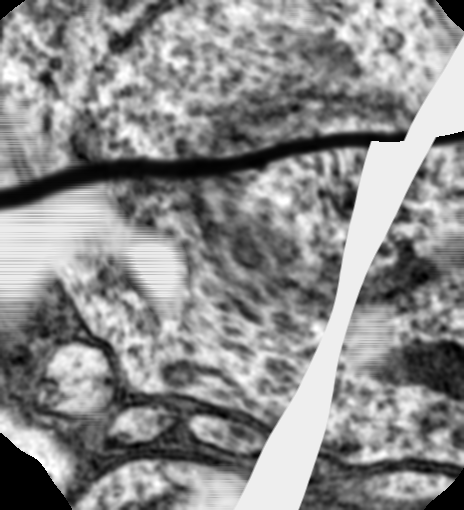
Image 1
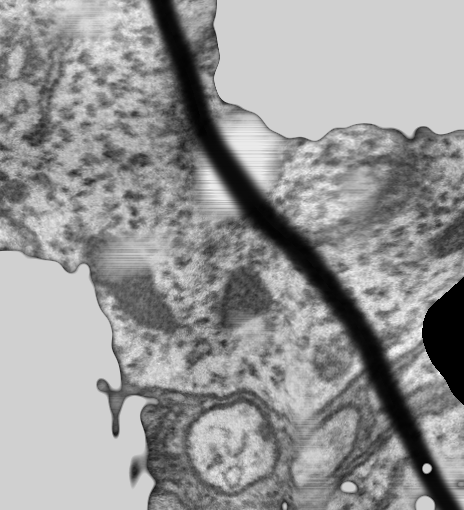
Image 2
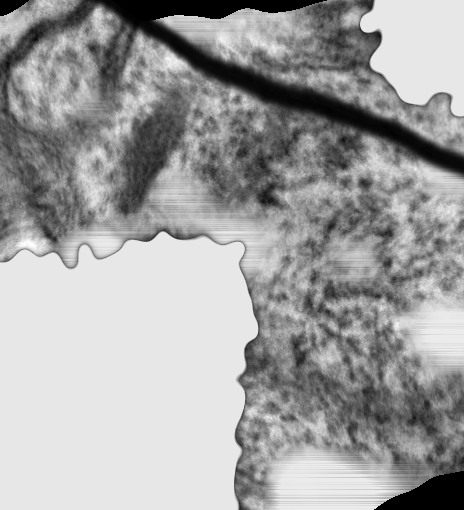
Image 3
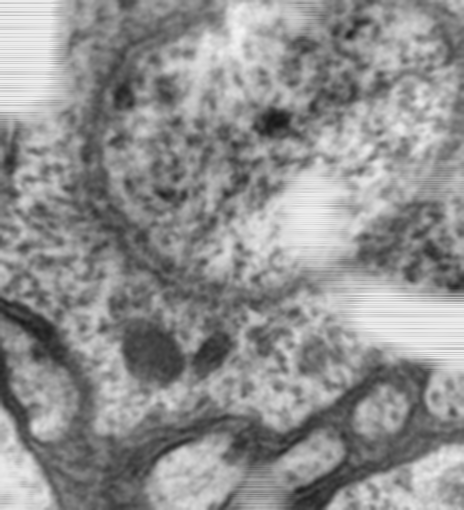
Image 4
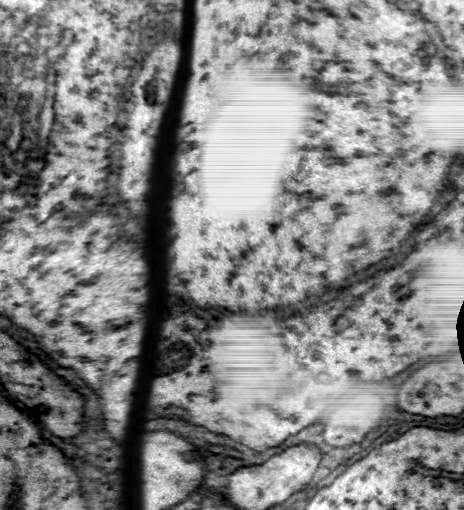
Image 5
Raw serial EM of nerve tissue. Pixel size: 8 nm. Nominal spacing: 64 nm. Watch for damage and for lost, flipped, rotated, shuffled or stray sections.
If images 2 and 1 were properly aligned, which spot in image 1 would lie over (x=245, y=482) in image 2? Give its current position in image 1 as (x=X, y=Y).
(x=58, y=410)

